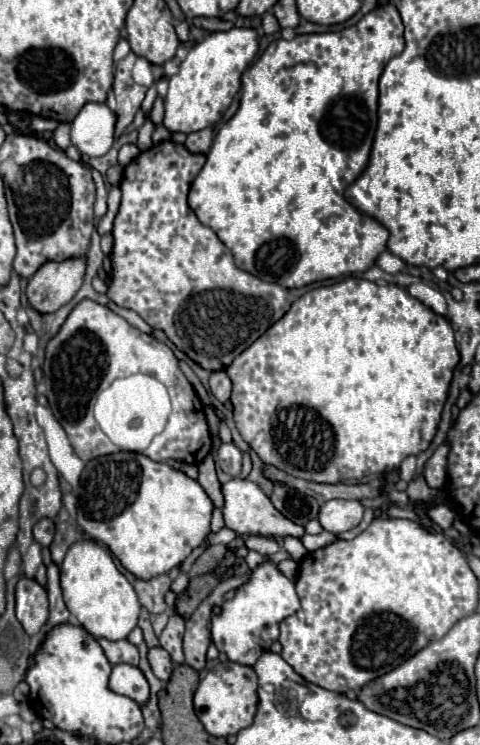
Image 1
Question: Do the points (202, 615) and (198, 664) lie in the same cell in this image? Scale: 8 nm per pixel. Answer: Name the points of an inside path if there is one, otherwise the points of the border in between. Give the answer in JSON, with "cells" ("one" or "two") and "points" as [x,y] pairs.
{"cells":"one","points":[[200,664]]}

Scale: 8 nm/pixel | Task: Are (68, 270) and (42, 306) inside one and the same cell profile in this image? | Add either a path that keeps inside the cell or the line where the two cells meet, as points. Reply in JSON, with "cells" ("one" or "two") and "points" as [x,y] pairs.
{"cells":"one","points":[[63,293]]}

